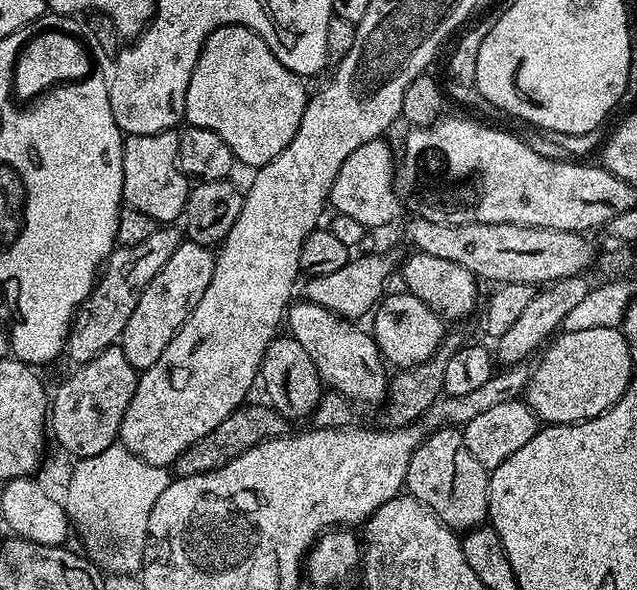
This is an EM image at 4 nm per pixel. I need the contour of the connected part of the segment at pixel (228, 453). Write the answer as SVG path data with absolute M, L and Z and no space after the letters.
M244 404L240 406L239 409L234 410L228 418L221 420L221 424L217 424L217 428L213 428L213 432L201 436L201 440L197 440L197 444L190 446L190 448L174 462L174 469L176 471L179 469L178 473L182 476L193 476L201 472L216 470L225 464L229 464L229 460L241 456L241 452L249 452L249 448L253 448L265 440L281 438L288 433L288 419L282 418L280 414L276 412L274 406L270 404L262 404L263 406L251 405L252 404Z

